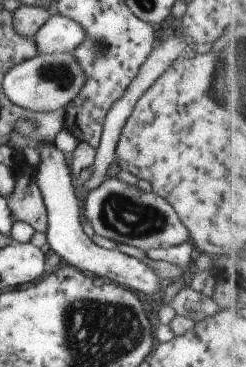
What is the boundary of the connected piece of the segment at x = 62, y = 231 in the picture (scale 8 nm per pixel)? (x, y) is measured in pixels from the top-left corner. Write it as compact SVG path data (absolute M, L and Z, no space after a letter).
M43 143L38 150L39 163L35 168L36 187L46 208L46 245L47 252L53 252L59 256L59 260L75 267L84 274L101 277L103 280L123 284L125 288L131 288L135 292L161 296L158 289L158 279L153 272L138 260L117 249L102 249L95 245L91 238L87 237L79 225L79 212L77 199L71 185L71 173L68 161L64 159L63 153L56 149L51 143Z

